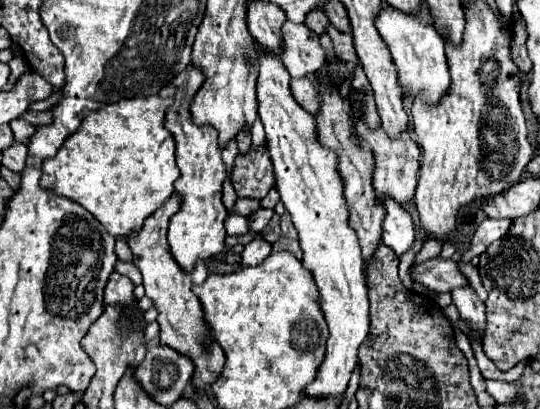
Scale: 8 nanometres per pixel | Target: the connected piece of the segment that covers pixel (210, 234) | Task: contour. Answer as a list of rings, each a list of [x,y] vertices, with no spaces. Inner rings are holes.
[[[194,68],[182,70],[172,84],[178,88],[174,104],[166,112],[164,126],[174,134],[176,140],[176,164],[180,168],[180,178],[176,180],[176,192],[180,196],[180,210],[172,216],[168,228],[168,244],[174,260],[184,272],[192,272],[198,260],[208,262],[216,254],[224,252],[224,220],[228,210],[222,204],[222,182],[226,178],[226,168],[218,152],[218,132],[210,126],[196,126],[190,120],[190,100],[196,88],[202,86],[202,74]]]

